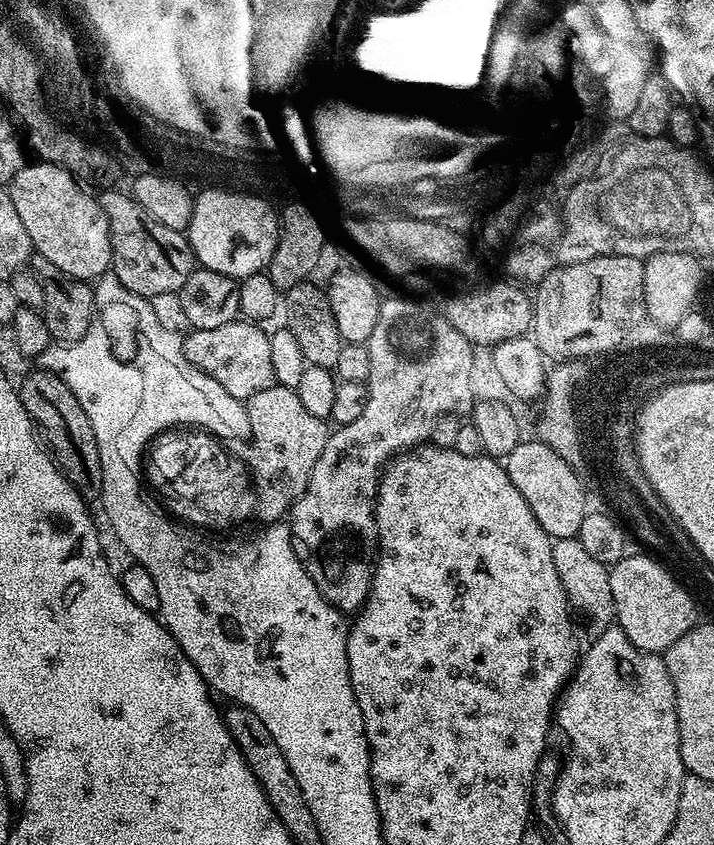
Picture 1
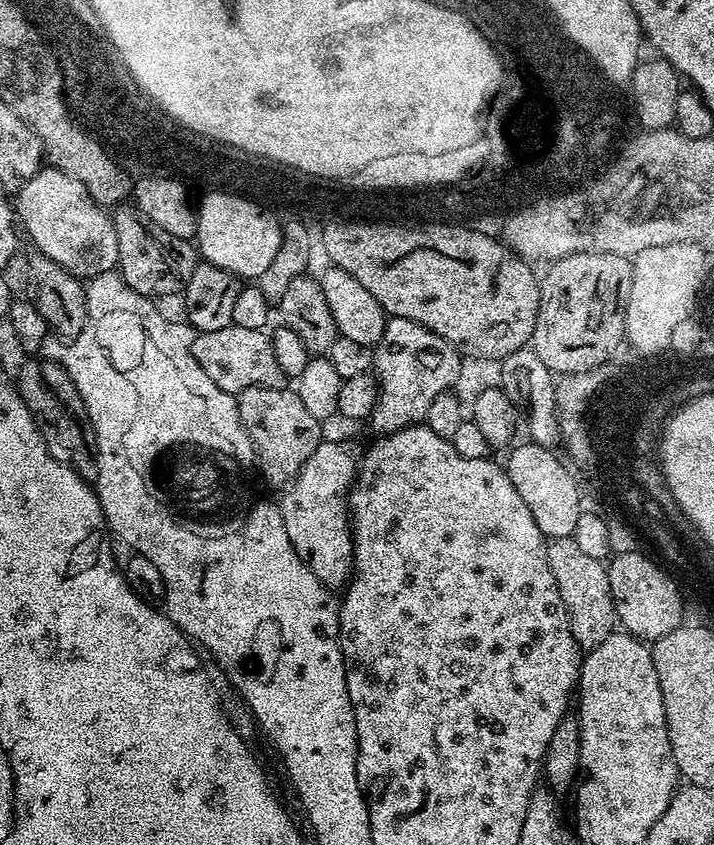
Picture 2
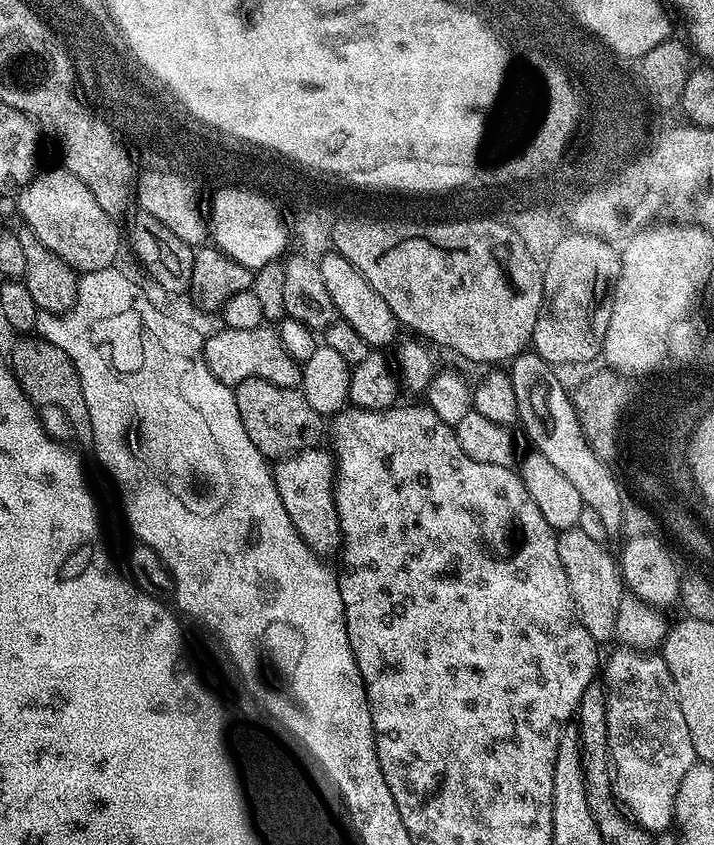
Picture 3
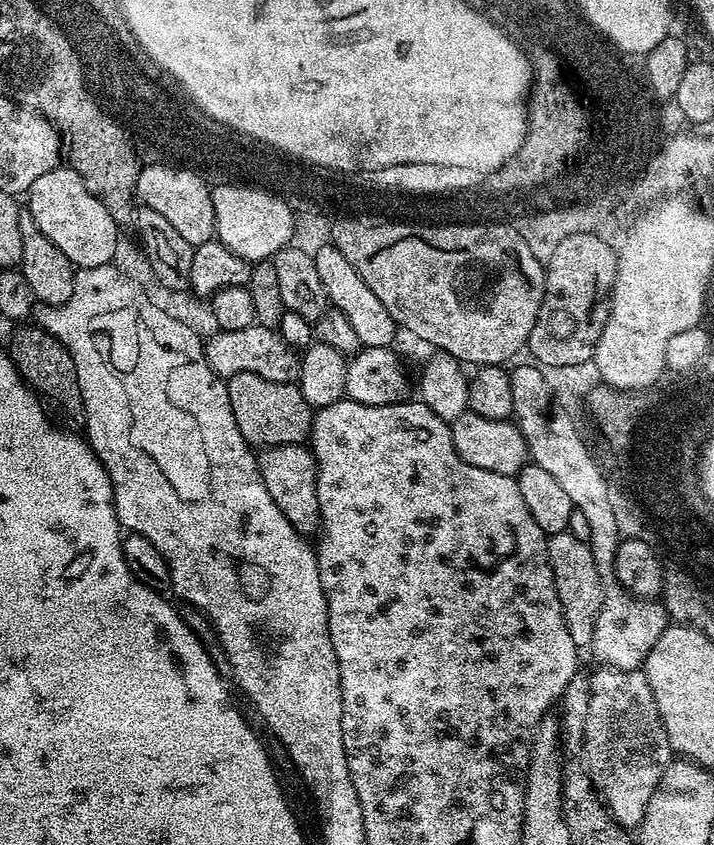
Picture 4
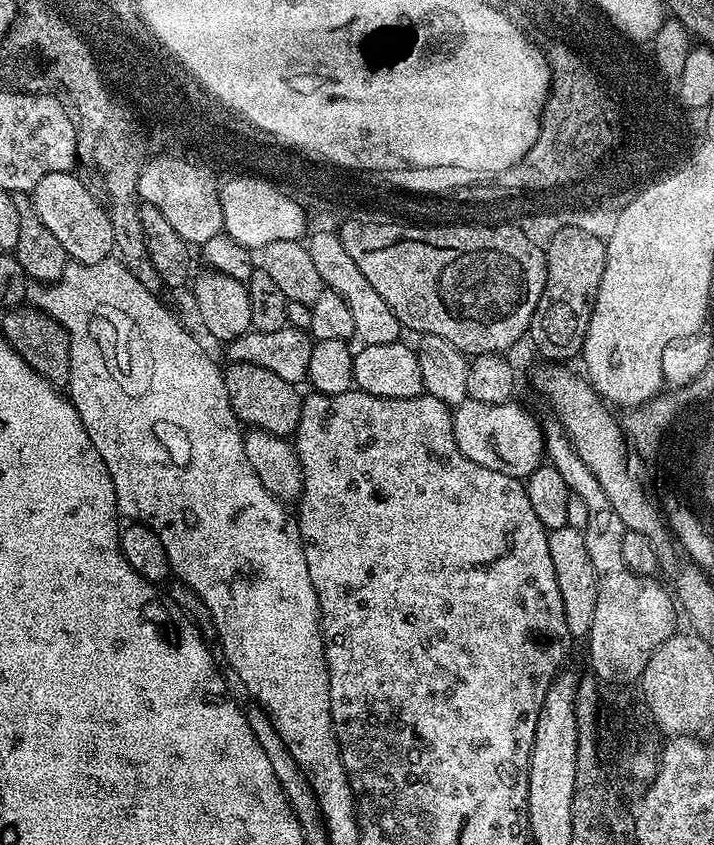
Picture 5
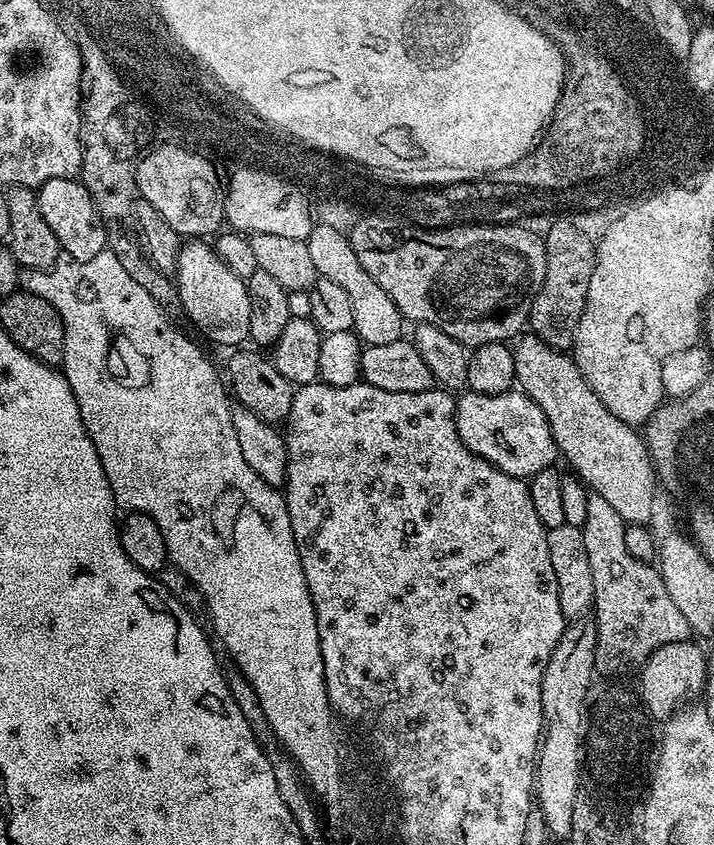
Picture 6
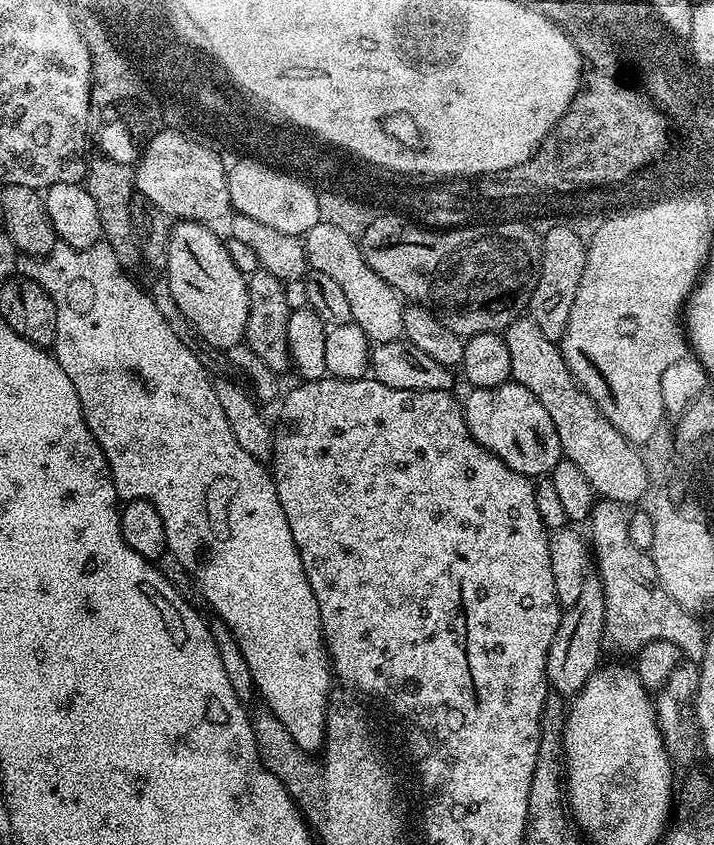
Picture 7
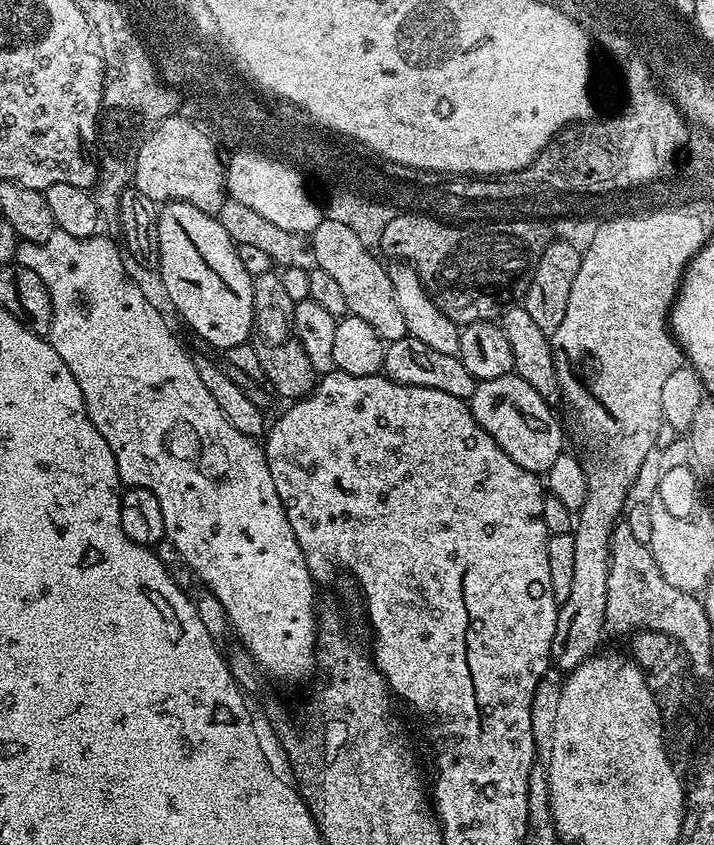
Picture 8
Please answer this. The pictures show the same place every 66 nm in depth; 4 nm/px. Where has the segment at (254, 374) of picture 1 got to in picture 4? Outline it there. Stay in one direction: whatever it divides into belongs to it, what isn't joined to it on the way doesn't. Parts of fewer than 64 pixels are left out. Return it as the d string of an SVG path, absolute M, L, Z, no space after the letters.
M253 323L242 330L220 330L217 336L207 337L204 353L208 365L216 371L217 376L227 378L239 372L258 374L270 378L270 382L297 383L300 379L300 356L280 337L276 328L267 328L265 324Z

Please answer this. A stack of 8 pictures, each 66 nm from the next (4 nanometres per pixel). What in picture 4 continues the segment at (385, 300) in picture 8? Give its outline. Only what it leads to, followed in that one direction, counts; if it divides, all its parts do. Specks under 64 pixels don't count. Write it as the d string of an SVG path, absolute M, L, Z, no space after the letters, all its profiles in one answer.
M329 242L316 251L312 261L314 266L318 266L318 278L322 278L322 286L328 295L329 305L335 311L346 314L346 319L350 326L354 326L361 345L366 348L392 348L395 345L398 325L394 318L390 318L386 306L382 306L382 301L374 295L374 290L370 290L370 286L362 282L362 274L358 274L358 270L350 266L346 254L342 254L342 250L336 249Z

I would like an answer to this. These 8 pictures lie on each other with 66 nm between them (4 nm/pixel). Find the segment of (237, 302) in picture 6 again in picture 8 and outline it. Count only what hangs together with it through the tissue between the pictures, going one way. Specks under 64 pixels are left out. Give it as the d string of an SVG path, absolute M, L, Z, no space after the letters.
M170 200L161 203L156 218L156 235L154 243L160 251L158 275L164 283L164 292L176 312L209 344L212 348L227 350L239 344L249 343L252 334L252 275L242 266L238 258L236 245L222 230L219 219L213 213L198 210L190 202Z

